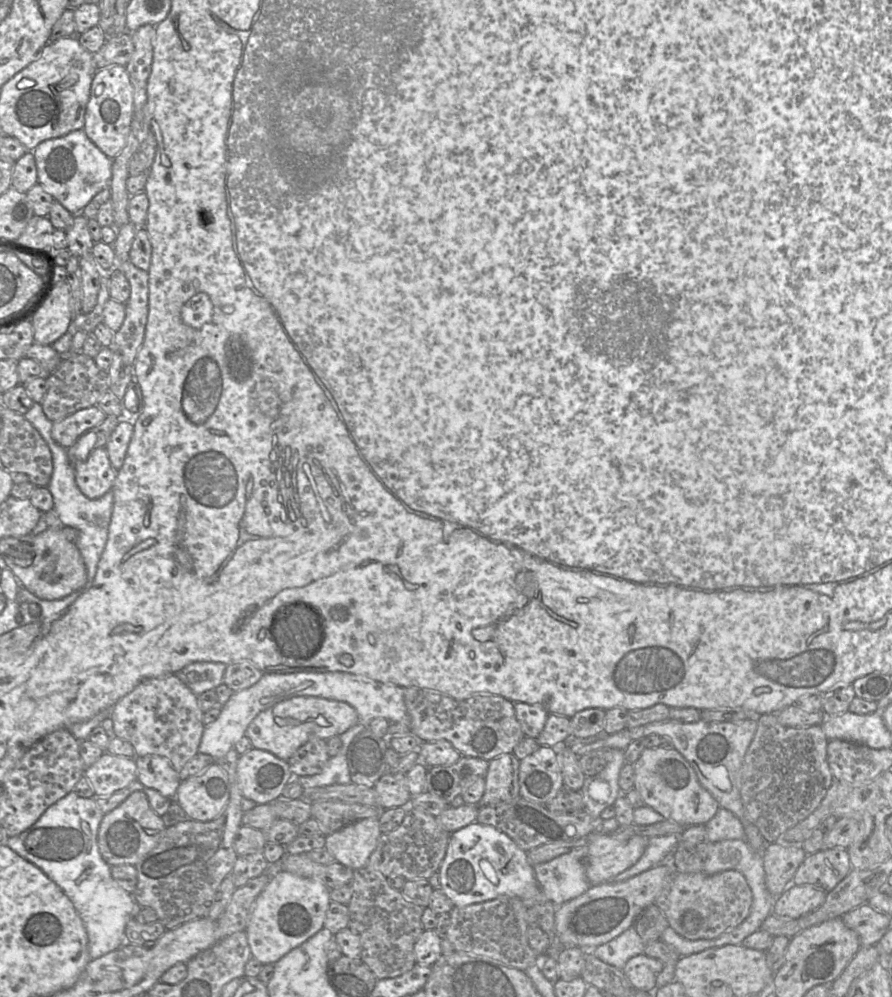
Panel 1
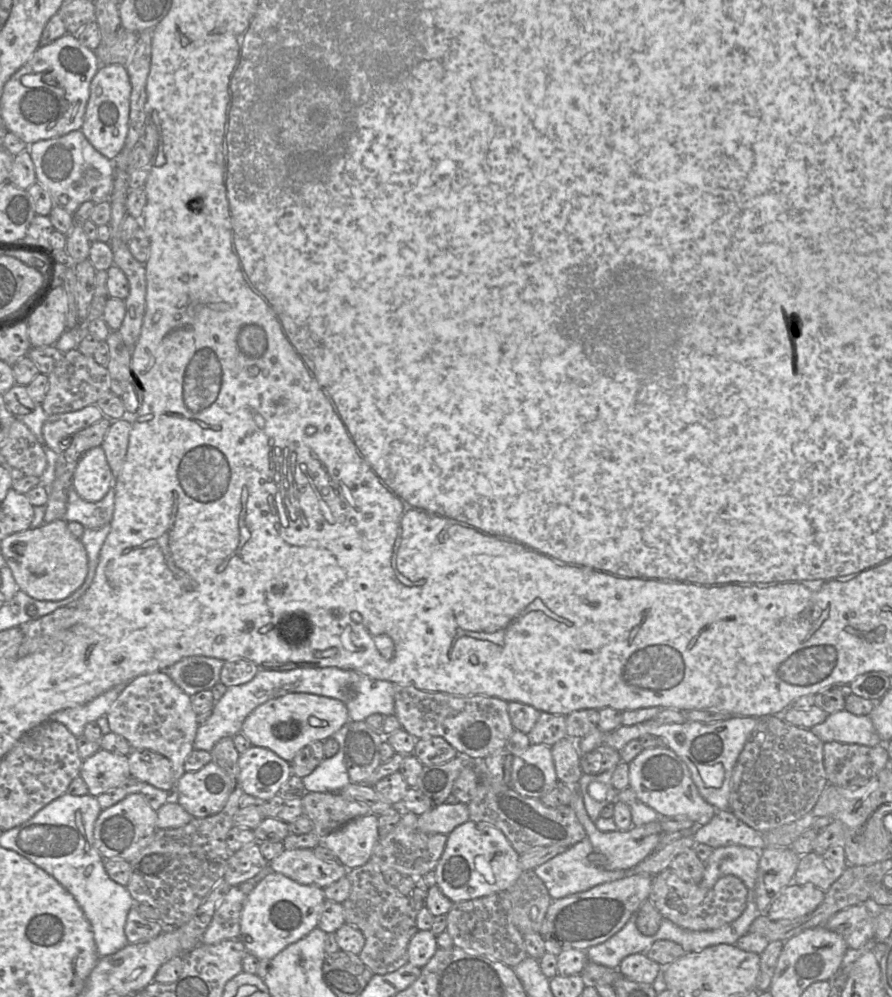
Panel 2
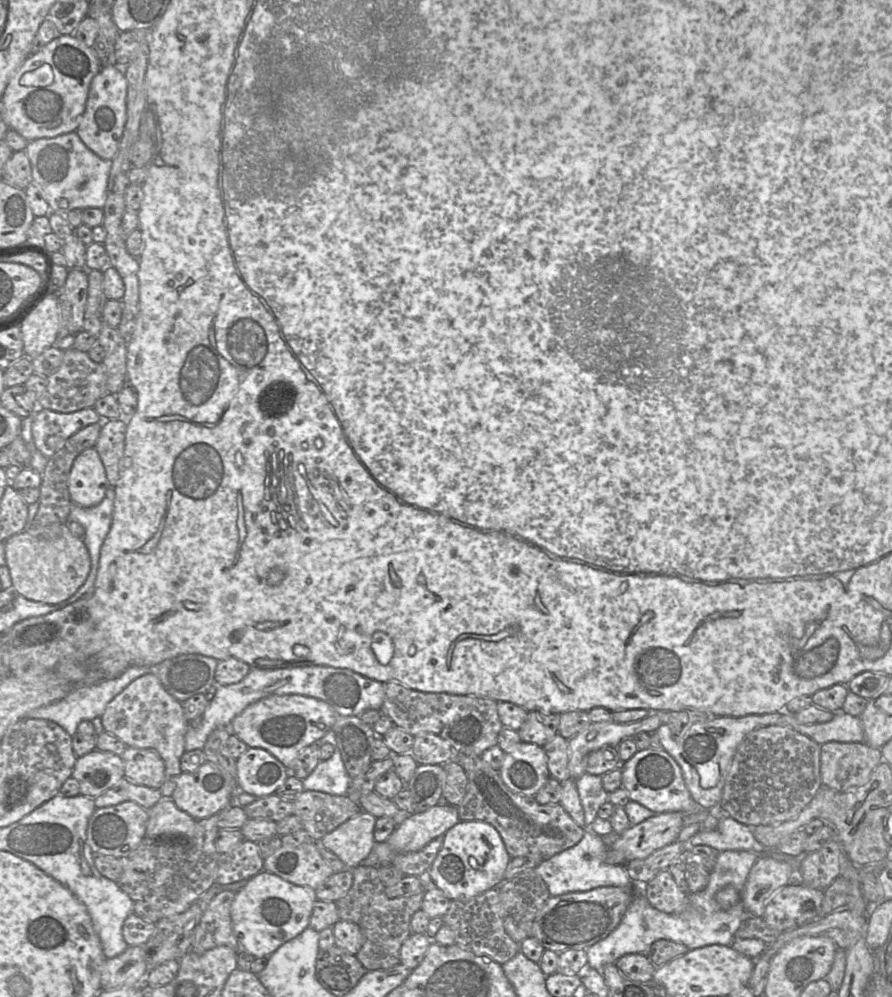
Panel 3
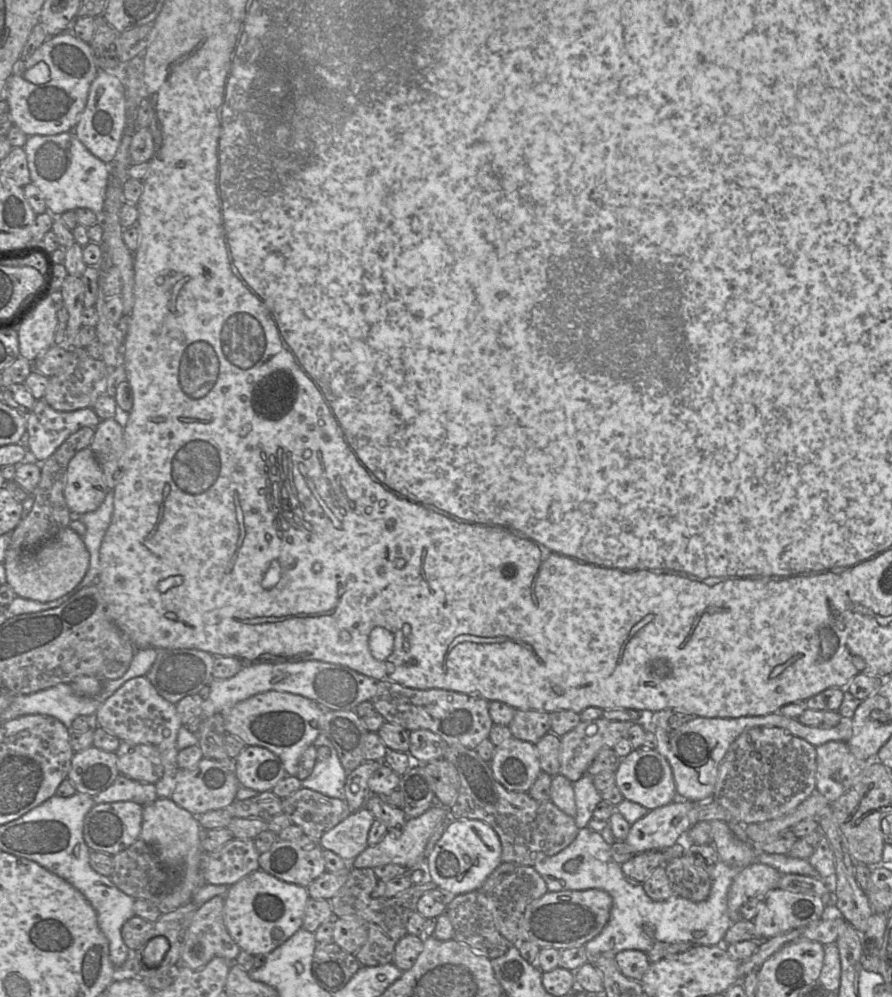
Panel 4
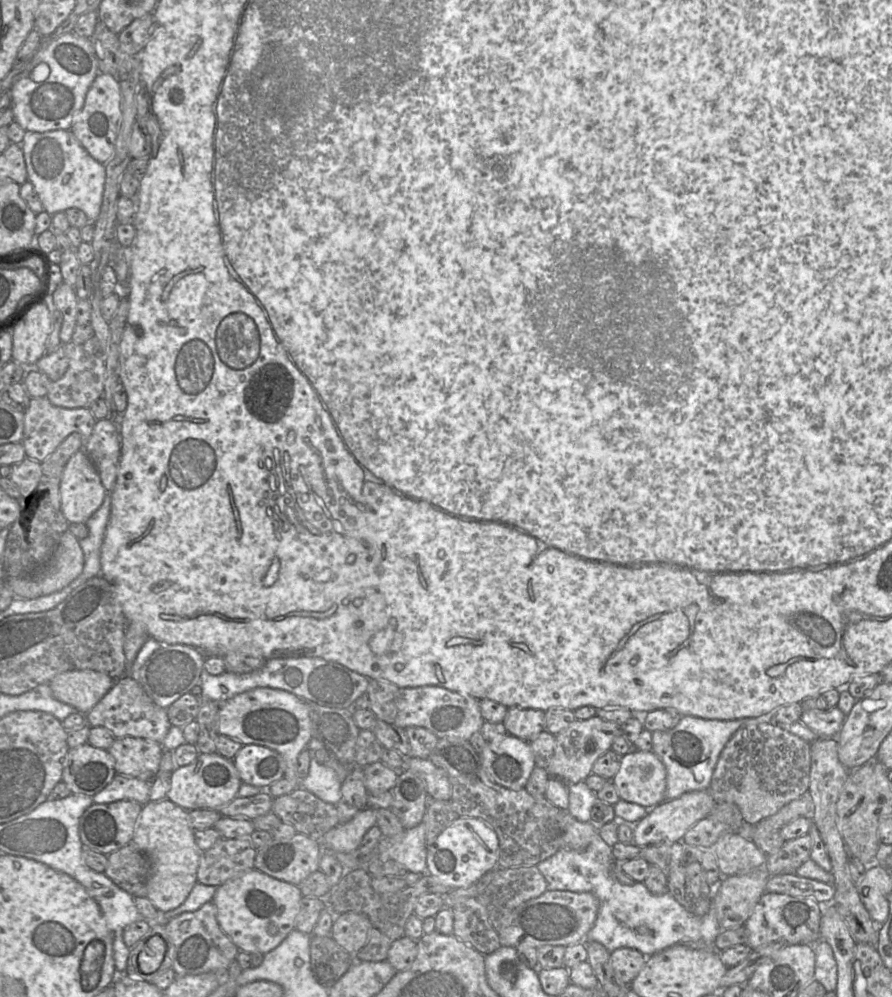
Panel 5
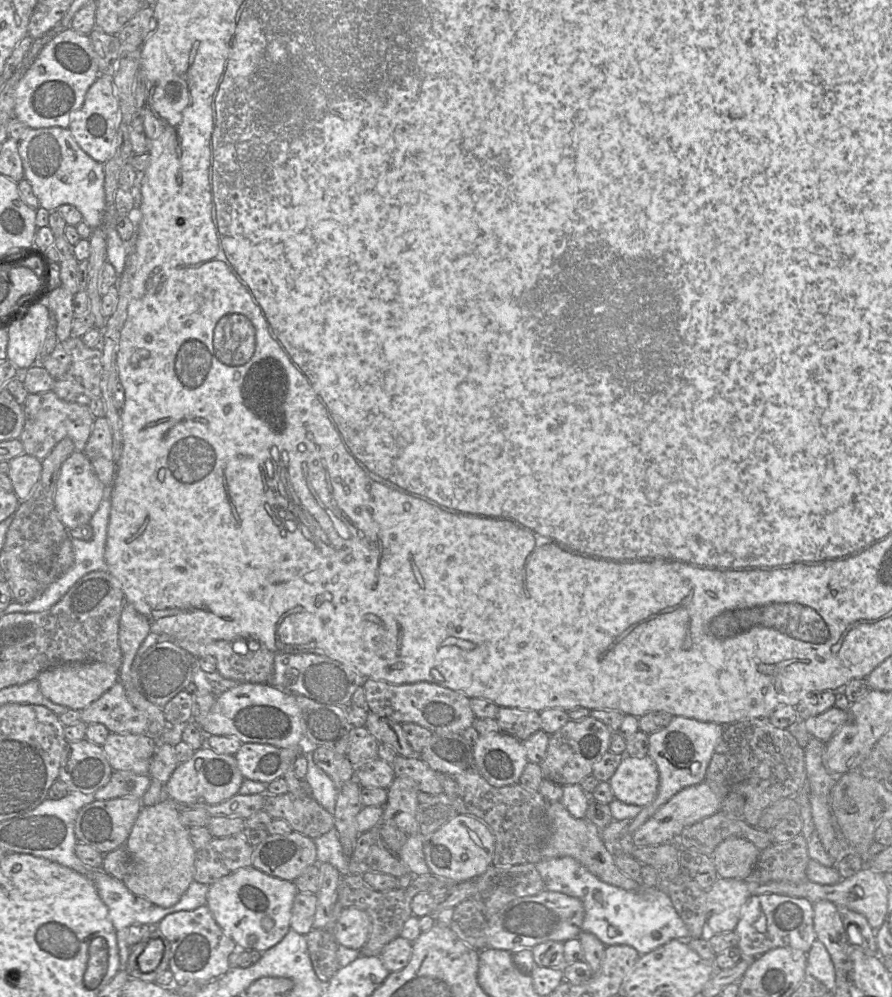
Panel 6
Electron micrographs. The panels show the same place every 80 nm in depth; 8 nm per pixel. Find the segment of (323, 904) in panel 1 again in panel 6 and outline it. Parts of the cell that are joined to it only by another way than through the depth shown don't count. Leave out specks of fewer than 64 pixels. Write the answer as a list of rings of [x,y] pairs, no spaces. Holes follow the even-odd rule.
[[[253,866],[239,868],[209,886],[206,905],[223,932],[239,949],[255,949],[264,952],[279,943],[291,929],[293,901],[298,890],[293,881],[270,876]]]

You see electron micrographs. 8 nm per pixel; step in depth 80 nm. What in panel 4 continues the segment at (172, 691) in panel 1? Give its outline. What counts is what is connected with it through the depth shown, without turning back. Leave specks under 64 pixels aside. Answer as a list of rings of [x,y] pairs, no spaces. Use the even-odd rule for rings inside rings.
[[[138,676],[125,682],[95,713],[98,726],[112,733],[120,741],[153,745],[160,753],[164,772],[155,784],[158,798],[170,798],[174,778],[179,770],[177,764],[177,735],[182,727],[175,704],[161,697],[148,678]]]

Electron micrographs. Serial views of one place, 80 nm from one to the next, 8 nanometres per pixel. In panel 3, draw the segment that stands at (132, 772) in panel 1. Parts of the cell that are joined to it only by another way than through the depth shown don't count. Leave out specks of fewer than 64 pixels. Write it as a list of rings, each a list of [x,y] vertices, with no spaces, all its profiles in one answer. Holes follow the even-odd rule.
[[[94,749],[78,757],[72,772],[80,794],[96,798],[119,783],[124,775],[124,763],[120,756]]]

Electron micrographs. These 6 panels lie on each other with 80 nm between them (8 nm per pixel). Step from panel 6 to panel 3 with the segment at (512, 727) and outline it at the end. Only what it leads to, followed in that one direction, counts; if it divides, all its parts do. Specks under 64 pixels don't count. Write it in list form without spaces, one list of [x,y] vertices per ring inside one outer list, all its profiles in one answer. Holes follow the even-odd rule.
[[[529,711],[523,725],[517,731],[521,742],[543,747],[558,734],[560,714]]]

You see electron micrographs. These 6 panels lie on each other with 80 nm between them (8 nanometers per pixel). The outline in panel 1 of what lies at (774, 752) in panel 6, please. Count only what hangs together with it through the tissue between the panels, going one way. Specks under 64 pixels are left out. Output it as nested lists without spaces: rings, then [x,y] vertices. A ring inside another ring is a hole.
[[[776,713],[757,716],[757,730],[742,764],[740,795],[746,819],[759,829],[767,844],[806,819],[825,797],[834,779],[827,760],[828,742],[821,725],[786,727],[779,723]]]

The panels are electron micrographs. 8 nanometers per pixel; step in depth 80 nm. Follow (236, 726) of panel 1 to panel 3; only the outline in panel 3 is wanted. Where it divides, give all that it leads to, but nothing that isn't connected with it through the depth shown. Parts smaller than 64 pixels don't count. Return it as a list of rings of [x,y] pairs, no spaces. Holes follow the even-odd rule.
[[[306,665],[283,668],[252,667],[249,673],[237,683],[219,685],[209,701],[199,727],[188,727],[185,735],[185,751],[202,749],[211,732],[220,727],[229,727],[232,720],[248,705],[271,695],[300,694],[320,699],[341,716],[358,716],[367,709],[379,710],[382,707],[384,683],[365,677],[347,668],[323,665]],[[338,747],[332,756],[320,761],[312,773],[302,780],[304,790],[325,792],[331,795],[346,795],[350,785],[349,777]]]

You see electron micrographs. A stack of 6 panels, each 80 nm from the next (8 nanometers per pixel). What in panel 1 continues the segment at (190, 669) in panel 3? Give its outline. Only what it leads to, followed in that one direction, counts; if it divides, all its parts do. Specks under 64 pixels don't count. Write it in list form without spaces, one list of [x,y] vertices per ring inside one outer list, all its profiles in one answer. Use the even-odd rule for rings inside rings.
[[[193,662],[176,672],[175,675],[198,696],[224,683],[226,666],[221,662]]]

